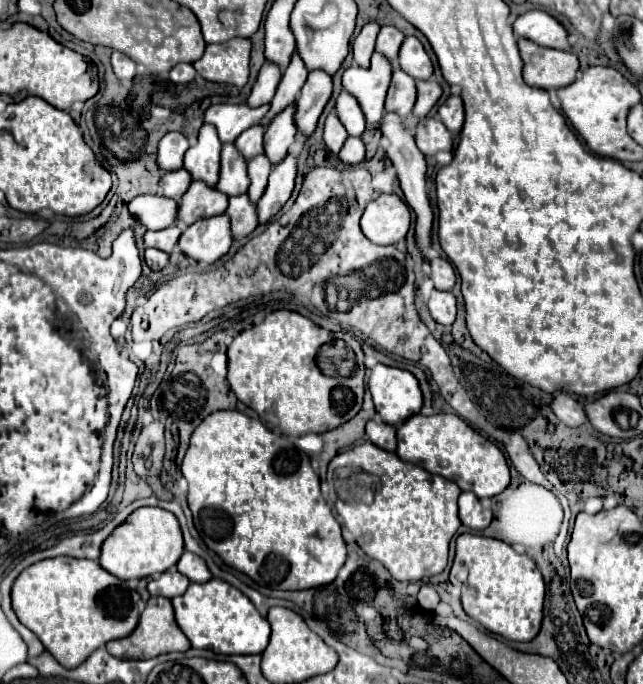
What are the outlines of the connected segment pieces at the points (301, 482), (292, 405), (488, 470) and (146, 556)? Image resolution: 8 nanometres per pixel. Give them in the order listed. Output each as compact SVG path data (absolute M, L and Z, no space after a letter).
M215 411L211 413L207 419L203 419L203 423L193 431L191 435L191 445L187 449L187 455L183 459L181 465L183 477L189 483L189 509L193 513L193 521L195 527L203 539L203 543L215 551L225 565L249 575L253 581L257 581L259 585L271 587L271 589L285 589L285 591L297 591L297 589L311 589L311 587L321 587L321 585L329 585L331 581L335 581L339 569L345 563L345 541L341 537L341 525L337 523L337 519L331 513L331 507L327 505L323 493L321 493L321 485L319 485L319 477L313 471L311 463L309 463L309 455L305 451L301 451L293 441L289 441L283 435L277 435L273 431L269 431L261 421L251 419L239 411Z
M273 311L269 313L263 323L243 331L233 339L229 345L229 373L227 381L247 407L255 409L259 417L283 435L301 437L305 433L327 433L349 419L353 419L361 405L365 393L365 365L363 365L363 349L357 339L349 333L333 333L311 319L295 313L295 311Z
M439 413L439 415L431 415L431 417L413 415L411 419L407 419L397 429L397 443L399 443L397 445L397 455L399 455L401 461L415 463L429 473L447 477L449 481L455 481L461 491L473 491L479 499L495 497L501 491L505 491L507 485L509 485L509 465L507 465L501 449L495 443L491 443L489 439L485 439L481 433L477 433L473 427L469 427L455 413Z
M141 507L105 539L101 547L101 565L119 579L143 579L173 567L183 551L183 535L175 515L159 507Z

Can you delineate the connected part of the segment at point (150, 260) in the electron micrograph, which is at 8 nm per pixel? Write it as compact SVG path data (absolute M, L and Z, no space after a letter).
M145 249L145 263L149 265L151 271L161 271L165 267L167 259L169 259L169 255L159 249Z

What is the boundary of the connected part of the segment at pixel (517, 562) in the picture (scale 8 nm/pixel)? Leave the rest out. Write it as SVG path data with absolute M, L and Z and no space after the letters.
M465 533L457 537L457 553L451 567L451 583L461 589L461 601L465 613L481 623L487 631L497 633L509 641L533 641L541 629L543 621L543 599L545 599L545 583L541 571L537 569L535 561L527 555L515 553L515 549L503 541L479 537L473 533Z

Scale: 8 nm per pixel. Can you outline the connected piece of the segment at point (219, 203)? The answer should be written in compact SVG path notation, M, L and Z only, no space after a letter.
M193 181L187 193L179 199L179 211L175 225L189 227L199 219L209 219L225 213L227 195L219 193L213 187L207 187L203 181Z

